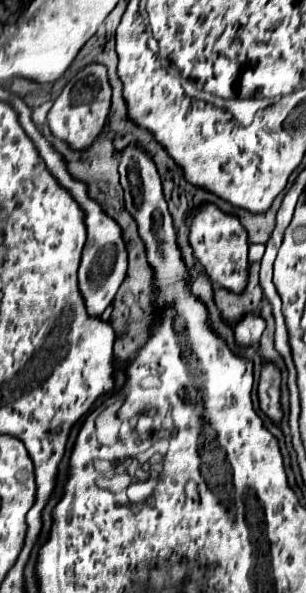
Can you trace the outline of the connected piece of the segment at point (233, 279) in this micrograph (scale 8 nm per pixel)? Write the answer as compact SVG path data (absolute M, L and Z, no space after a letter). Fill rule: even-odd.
M202 207L198 215L194 215L190 225L190 245L194 249L194 257L202 263L210 281L216 287L222 287L232 293L242 293L248 283L248 237L246 229L240 225L236 217L222 213L218 207Z

